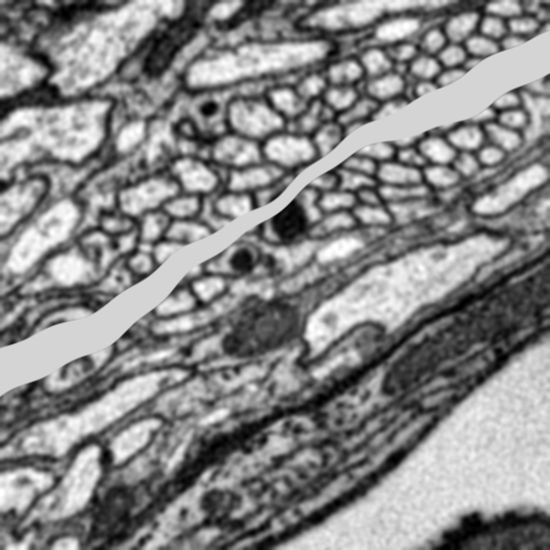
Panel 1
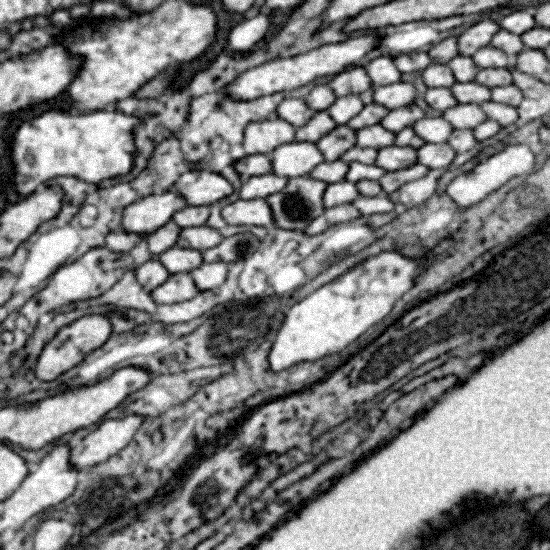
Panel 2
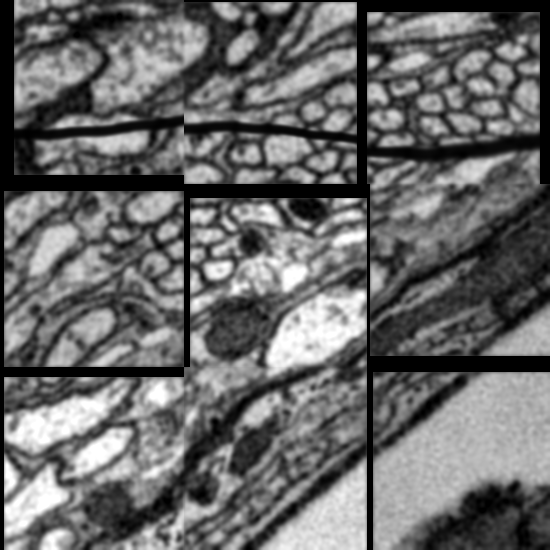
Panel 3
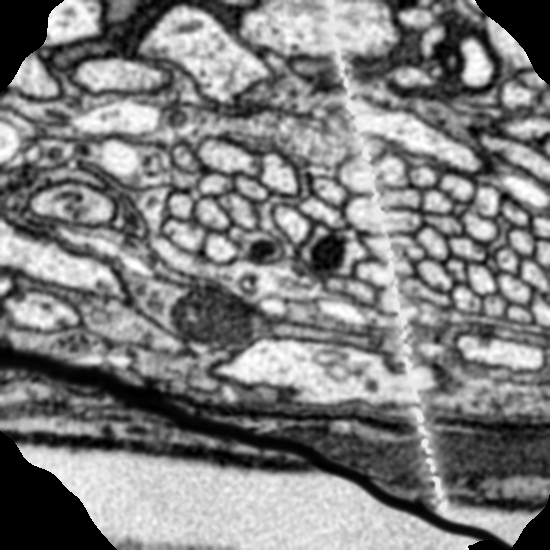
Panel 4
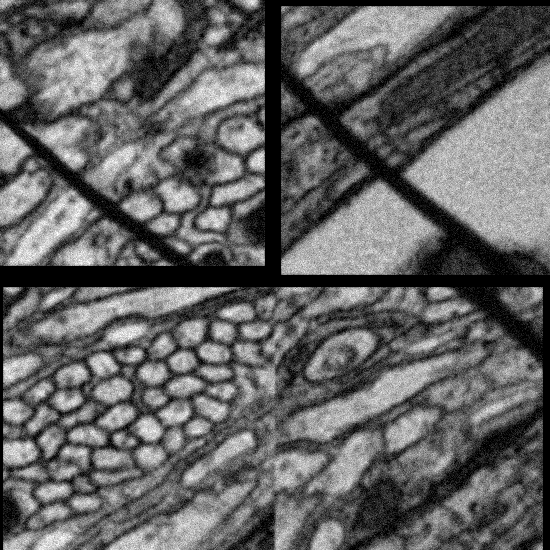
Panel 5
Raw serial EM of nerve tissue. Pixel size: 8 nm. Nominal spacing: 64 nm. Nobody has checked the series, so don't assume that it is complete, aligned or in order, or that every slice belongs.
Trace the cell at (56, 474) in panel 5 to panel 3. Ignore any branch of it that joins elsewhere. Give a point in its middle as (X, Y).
(350, 161)

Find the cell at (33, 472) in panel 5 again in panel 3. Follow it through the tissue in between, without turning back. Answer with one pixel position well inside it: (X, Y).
(322, 163)

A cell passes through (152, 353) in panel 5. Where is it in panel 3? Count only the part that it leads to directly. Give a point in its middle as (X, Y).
(441, 77)

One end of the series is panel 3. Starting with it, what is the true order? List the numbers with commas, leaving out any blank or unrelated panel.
3, 2, 4, 1, 5

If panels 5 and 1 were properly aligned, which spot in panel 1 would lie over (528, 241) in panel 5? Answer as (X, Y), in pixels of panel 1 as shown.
(548, 508)

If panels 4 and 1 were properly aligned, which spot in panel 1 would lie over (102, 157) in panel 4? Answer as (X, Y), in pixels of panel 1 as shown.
(51, 279)

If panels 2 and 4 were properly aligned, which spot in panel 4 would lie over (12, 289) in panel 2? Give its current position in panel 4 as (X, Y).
(70, 121)

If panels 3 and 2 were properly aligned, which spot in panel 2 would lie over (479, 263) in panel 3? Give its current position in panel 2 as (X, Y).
(477, 288)

